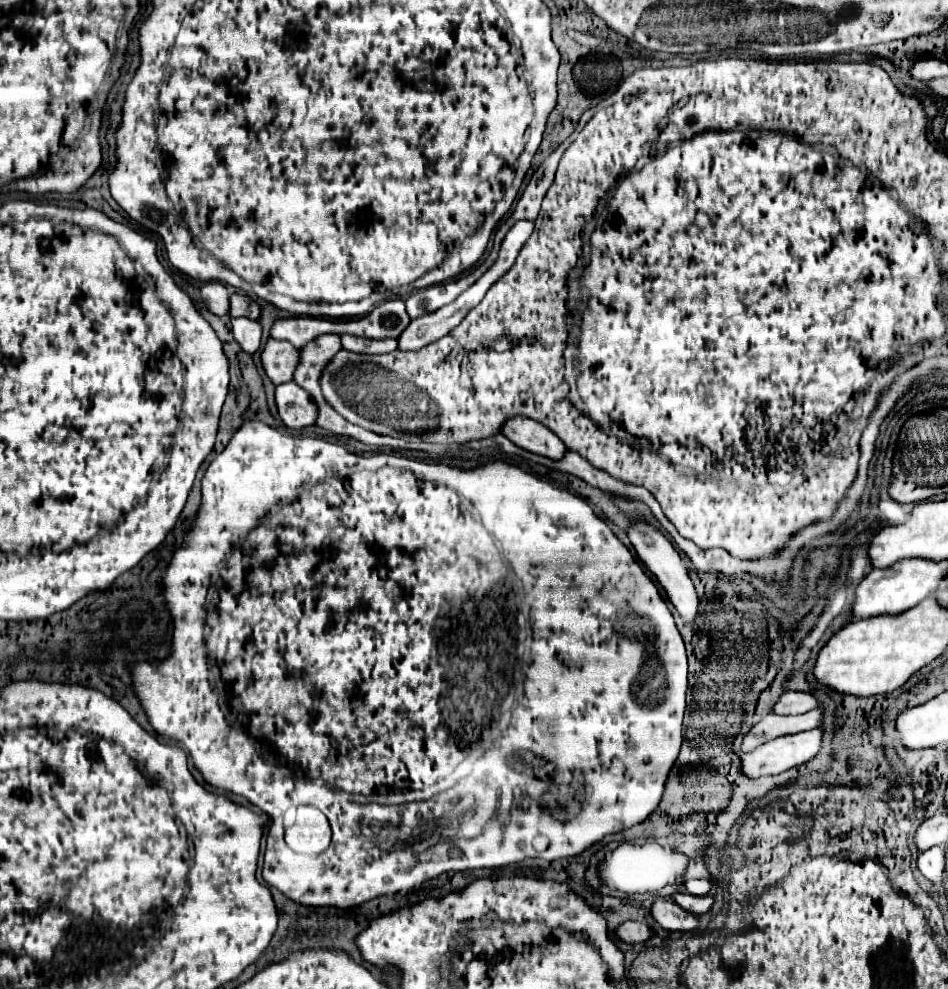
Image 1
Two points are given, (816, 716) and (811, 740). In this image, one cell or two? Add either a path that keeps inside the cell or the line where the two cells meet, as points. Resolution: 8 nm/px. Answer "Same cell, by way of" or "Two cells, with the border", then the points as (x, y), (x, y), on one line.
Two cells, with the border (742, 753), (752, 752), (769, 740), (774, 740), (784, 735), (806, 732), (807, 730), (819, 727)

